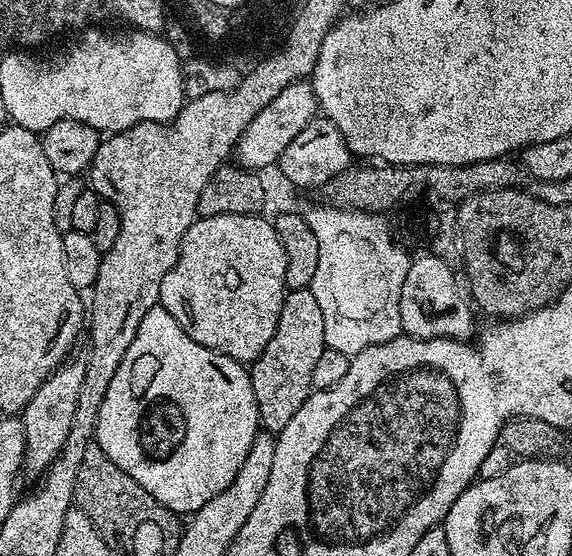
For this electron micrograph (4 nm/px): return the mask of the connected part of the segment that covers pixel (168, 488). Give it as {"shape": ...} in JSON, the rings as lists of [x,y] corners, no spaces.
{"shape":[[[157,306],[149,310],[146,318],[142,318],[142,326],[138,326],[138,334],[134,334],[134,342],[130,342],[130,350],[126,350],[126,358],[122,358],[122,366],[118,366],[118,371],[106,389],[102,406],[98,410],[94,440],[102,446],[110,462],[126,470],[126,474],[130,474],[130,478],[134,478],[134,482],[138,482],[138,486],[142,486],[142,490],[146,490],[159,504],[177,514],[185,514],[184,512],[193,514],[234,482],[261,428],[260,408],[254,398],[254,386],[249,369],[239,360],[232,360],[226,354],[215,352],[212,348],[194,342],[194,338],[184,333],[184,327],[164,307]]]}

